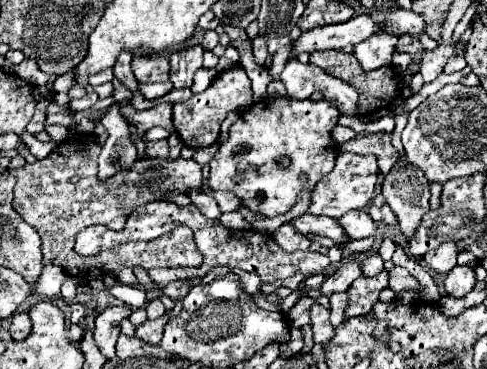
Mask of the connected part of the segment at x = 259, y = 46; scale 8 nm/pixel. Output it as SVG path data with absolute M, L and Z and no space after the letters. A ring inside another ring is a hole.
M260 35L254 37L252 39L252 51L254 51L254 61L258 65L264 65L264 61L268 57L268 43L266 43L266 39L260 37Z

